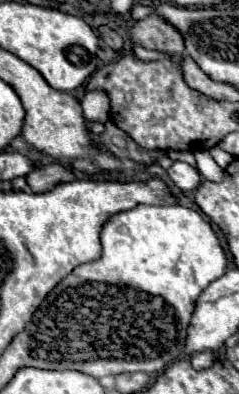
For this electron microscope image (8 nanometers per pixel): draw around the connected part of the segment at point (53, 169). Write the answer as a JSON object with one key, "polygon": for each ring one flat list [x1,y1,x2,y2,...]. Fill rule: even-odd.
{"polygon":[[51,163,51,165,45,165,45,167,33,169,33,173,29,173,25,179,35,193,45,193,45,191,53,189,57,183,73,181,75,173,67,167,63,167,61,163]]}

